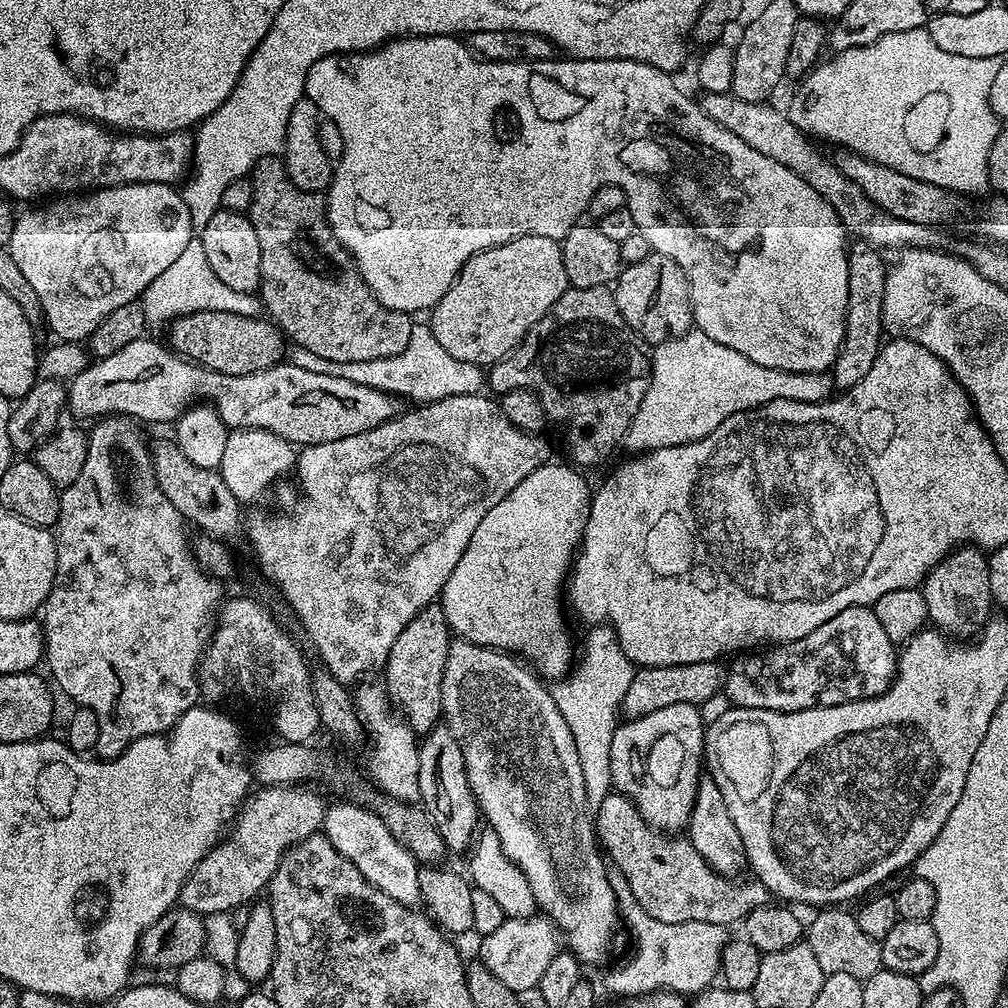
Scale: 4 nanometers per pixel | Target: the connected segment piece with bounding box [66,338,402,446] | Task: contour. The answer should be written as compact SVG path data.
M141 338L130 342L130 346L122 346L118 354L110 354L93 359L88 367L70 380L67 385L69 413L73 412L80 420L91 421L93 418L117 415L126 416L133 421L145 420L148 424L168 424L179 420L185 408L197 402L207 402L218 418L229 430L237 428L261 428L267 432L278 434L293 446L307 446L334 442L338 438L350 438L354 434L362 434L366 430L374 430L386 422L390 422L402 411L402 404L395 396L382 390L374 390L370 386L362 386L358 382L350 382L332 372L318 374L306 370L303 363L288 364L281 362L272 368L258 370L254 374L231 376L218 374L214 370L185 360L183 356L173 352L163 343L158 344L149 338Z

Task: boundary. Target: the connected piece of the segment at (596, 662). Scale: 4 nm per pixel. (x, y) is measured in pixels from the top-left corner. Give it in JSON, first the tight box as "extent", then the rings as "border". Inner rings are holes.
{"extent":[550,626,636,802],"border":[[[596,626],[591,629],[588,641],[584,644],[584,653],[579,653],[574,667],[563,680],[555,681],[550,691],[556,703],[558,714],[566,722],[578,750],[580,773],[584,779],[584,794],[589,801],[599,802],[612,788],[610,774],[610,742],[612,731],[618,723],[618,707],[630,690],[636,668],[616,641],[616,633],[608,626]]]}

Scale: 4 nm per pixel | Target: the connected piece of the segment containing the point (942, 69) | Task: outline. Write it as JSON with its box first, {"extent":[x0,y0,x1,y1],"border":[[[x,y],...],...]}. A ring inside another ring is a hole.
{"extent":[788,27,1002,182],"border":[[[927,27],[886,34],[866,46],[845,48],[837,53],[833,60],[823,61],[824,68],[823,64],[817,66],[803,77],[799,81],[800,89],[792,96],[788,116],[805,133],[821,136],[832,144],[845,144],[847,151],[863,154],[910,178],[933,182],[987,181],[992,138],[1002,127],[988,101],[1001,57],[966,58],[962,54],[946,54],[930,38]]]}

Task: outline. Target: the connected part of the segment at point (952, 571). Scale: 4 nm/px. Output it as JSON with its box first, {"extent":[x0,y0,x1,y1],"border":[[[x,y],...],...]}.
{"extent":[921,546,992,638],"border":[[[961,546],[948,553],[946,559],[938,563],[928,572],[927,578],[921,584],[921,592],[926,600],[929,621],[945,635],[954,638],[966,638],[970,633],[977,633],[989,619],[989,606],[992,606],[992,591],[990,590],[989,564],[983,551],[971,546]]]}

